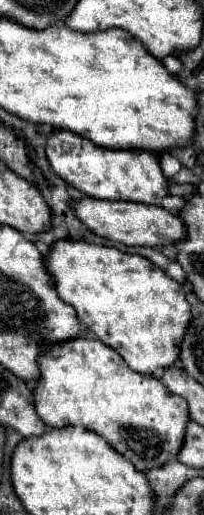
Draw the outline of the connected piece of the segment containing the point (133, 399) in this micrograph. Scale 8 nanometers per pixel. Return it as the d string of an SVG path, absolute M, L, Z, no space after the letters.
M76 337L56 345L50 345L42 353L42 361L38 361L40 377L34 385L34 405L38 417L48 427L66 427L66 425L82 425L88 431L104 437L114 451L126 457L136 469L148 471L152 467L164 465L170 457L174 457L180 449L184 429L188 423L188 407L186 401L174 393L170 393L156 377L142 375L132 371L124 359L112 351L112 347L100 343L94 337Z

